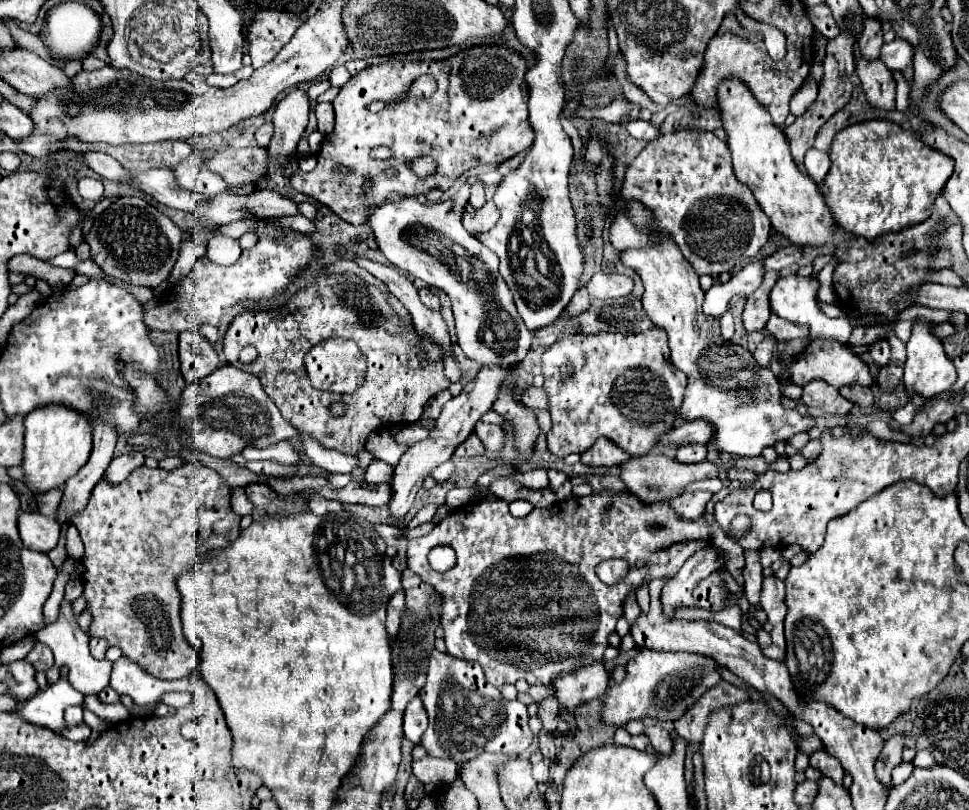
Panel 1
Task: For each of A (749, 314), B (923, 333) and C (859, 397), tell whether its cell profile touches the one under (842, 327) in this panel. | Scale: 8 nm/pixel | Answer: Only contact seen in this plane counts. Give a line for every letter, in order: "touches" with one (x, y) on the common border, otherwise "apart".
A: touches (769, 294)
B: apart
C: apart

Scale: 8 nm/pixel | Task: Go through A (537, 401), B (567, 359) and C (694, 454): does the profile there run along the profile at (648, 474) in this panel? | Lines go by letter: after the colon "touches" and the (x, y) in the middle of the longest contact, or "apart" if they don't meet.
A: apart
B: touches (640, 455)
C: touches (689, 463)

